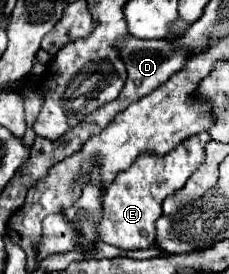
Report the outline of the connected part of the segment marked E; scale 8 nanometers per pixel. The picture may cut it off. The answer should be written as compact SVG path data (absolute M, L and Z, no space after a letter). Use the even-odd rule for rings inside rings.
M199 132L187 138L185 142L181 142L175 150L167 152L165 156L143 152L127 170L119 172L115 180L107 186L107 192L103 198L105 214L99 224L101 240L123 250L149 248L151 238L155 238L155 220L163 214L161 210L163 200L175 194L187 182L193 170L199 168L199 164L205 158L203 148L209 140L211 140L209 132Z

